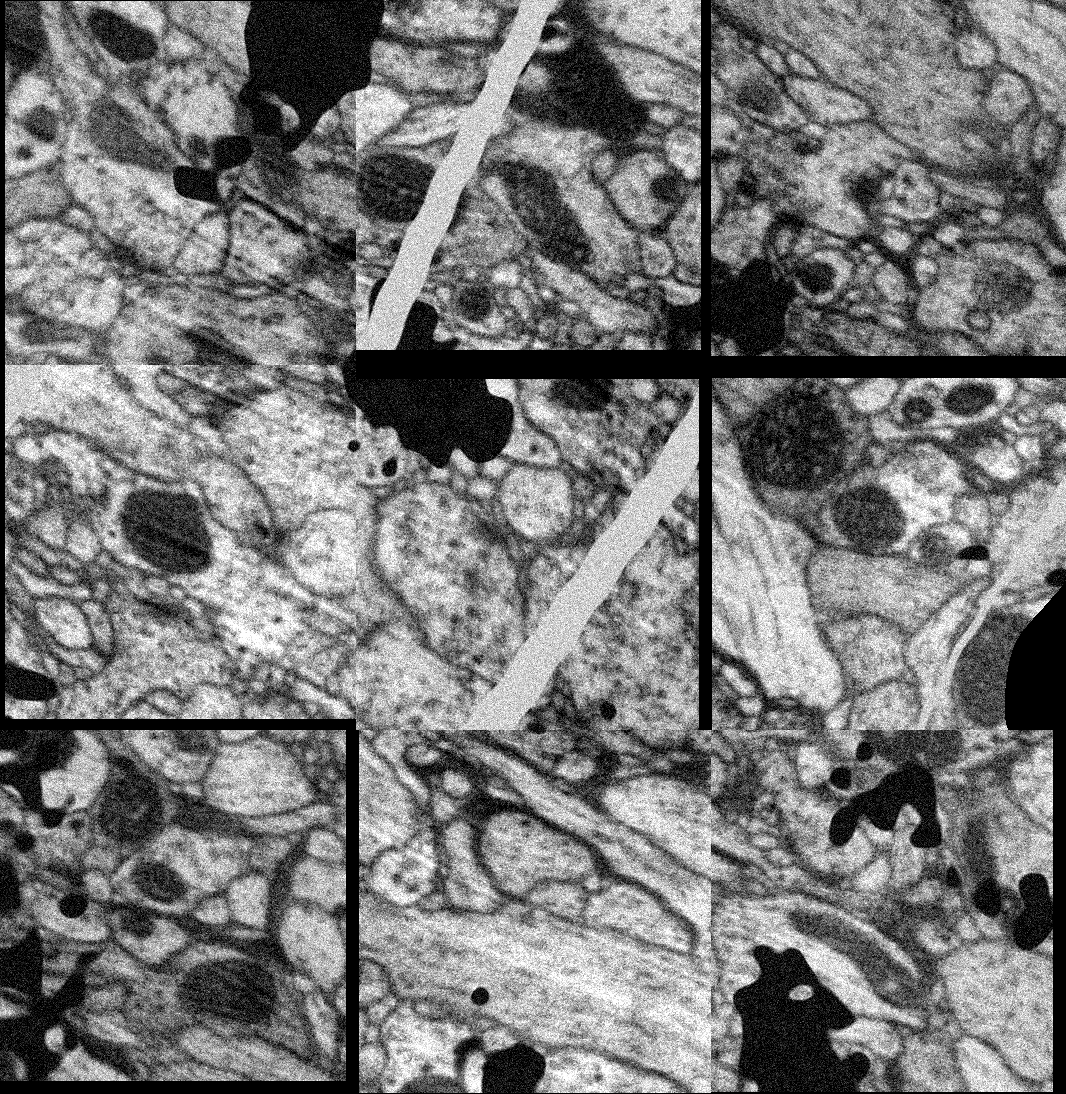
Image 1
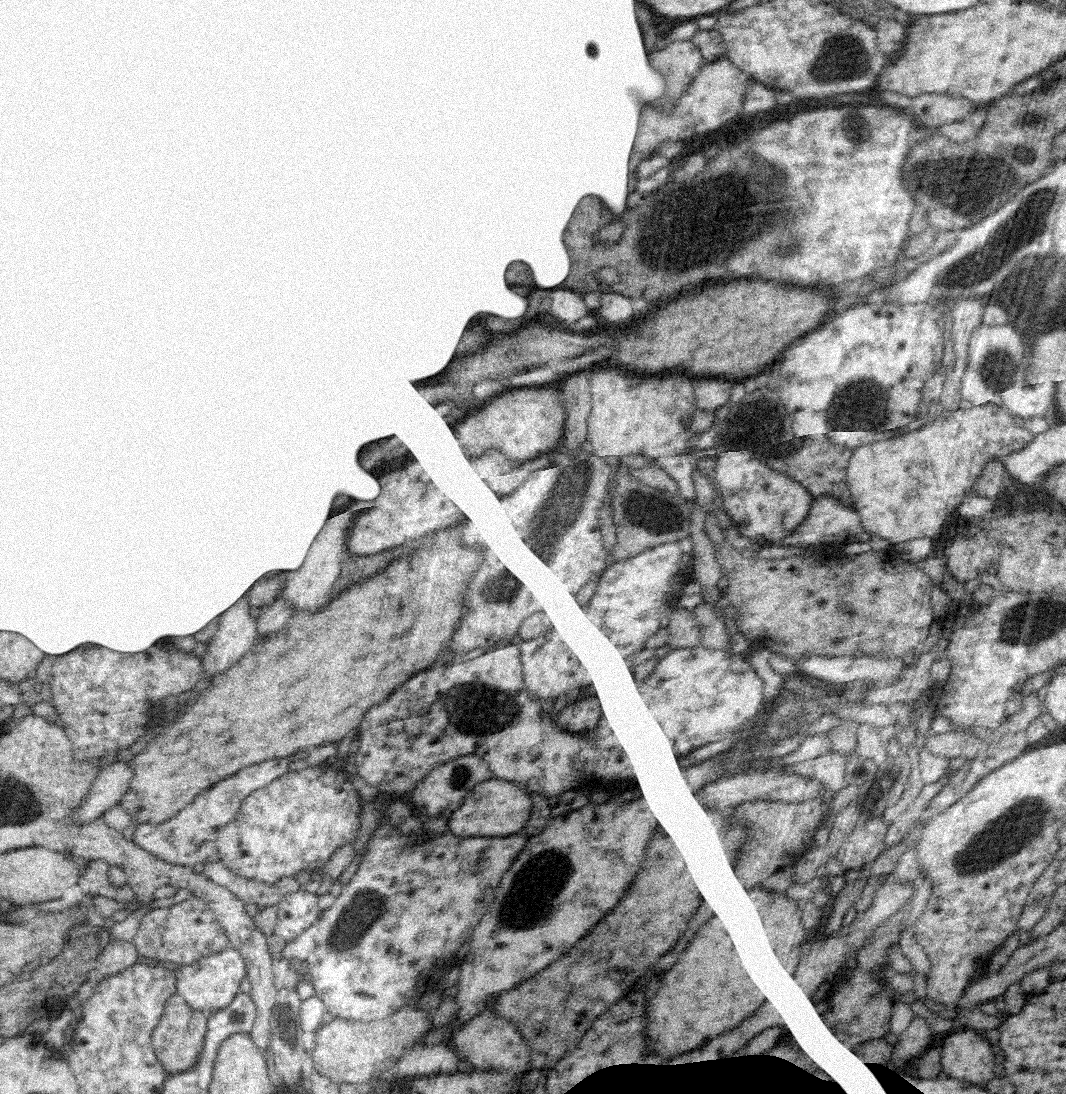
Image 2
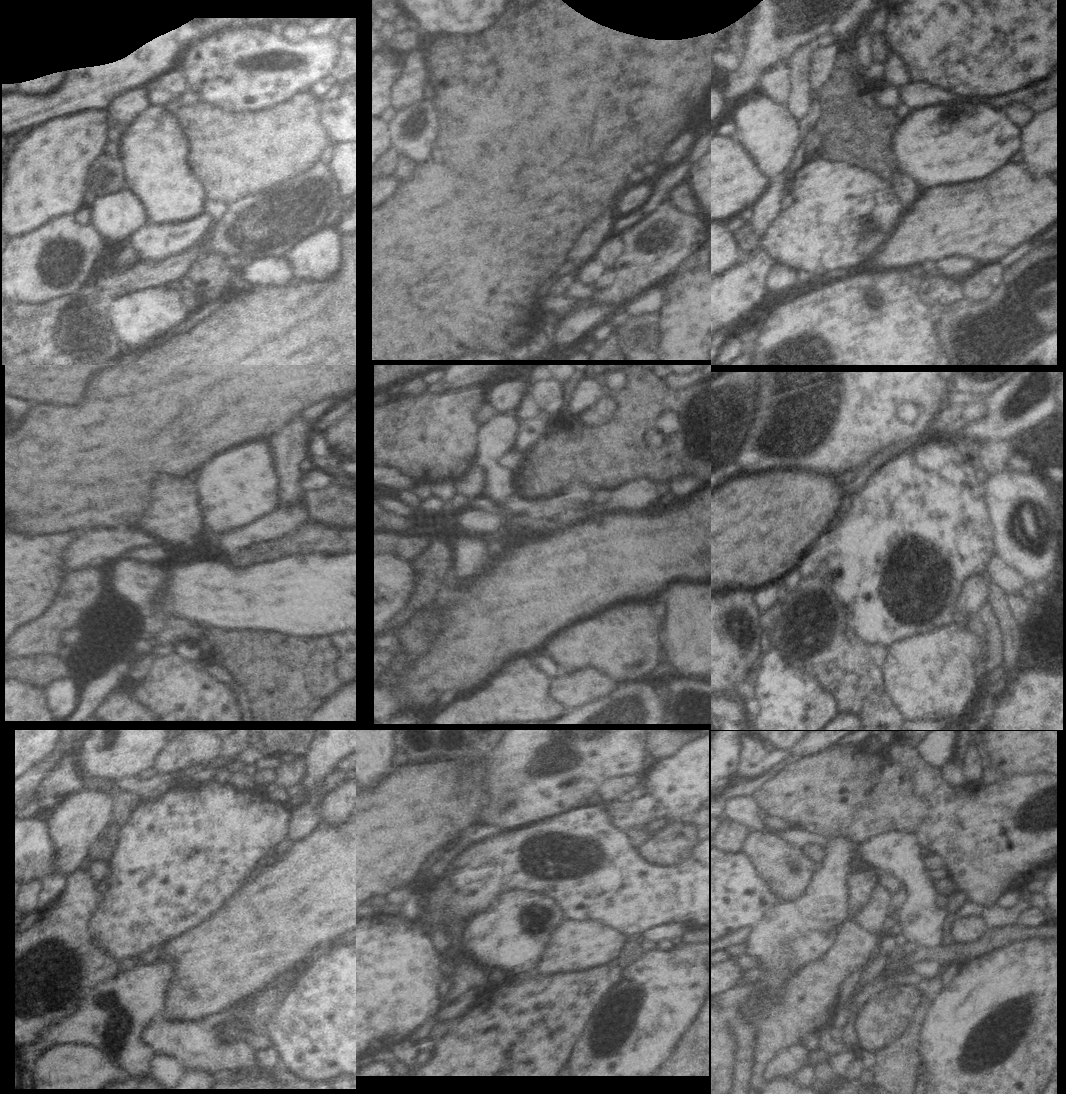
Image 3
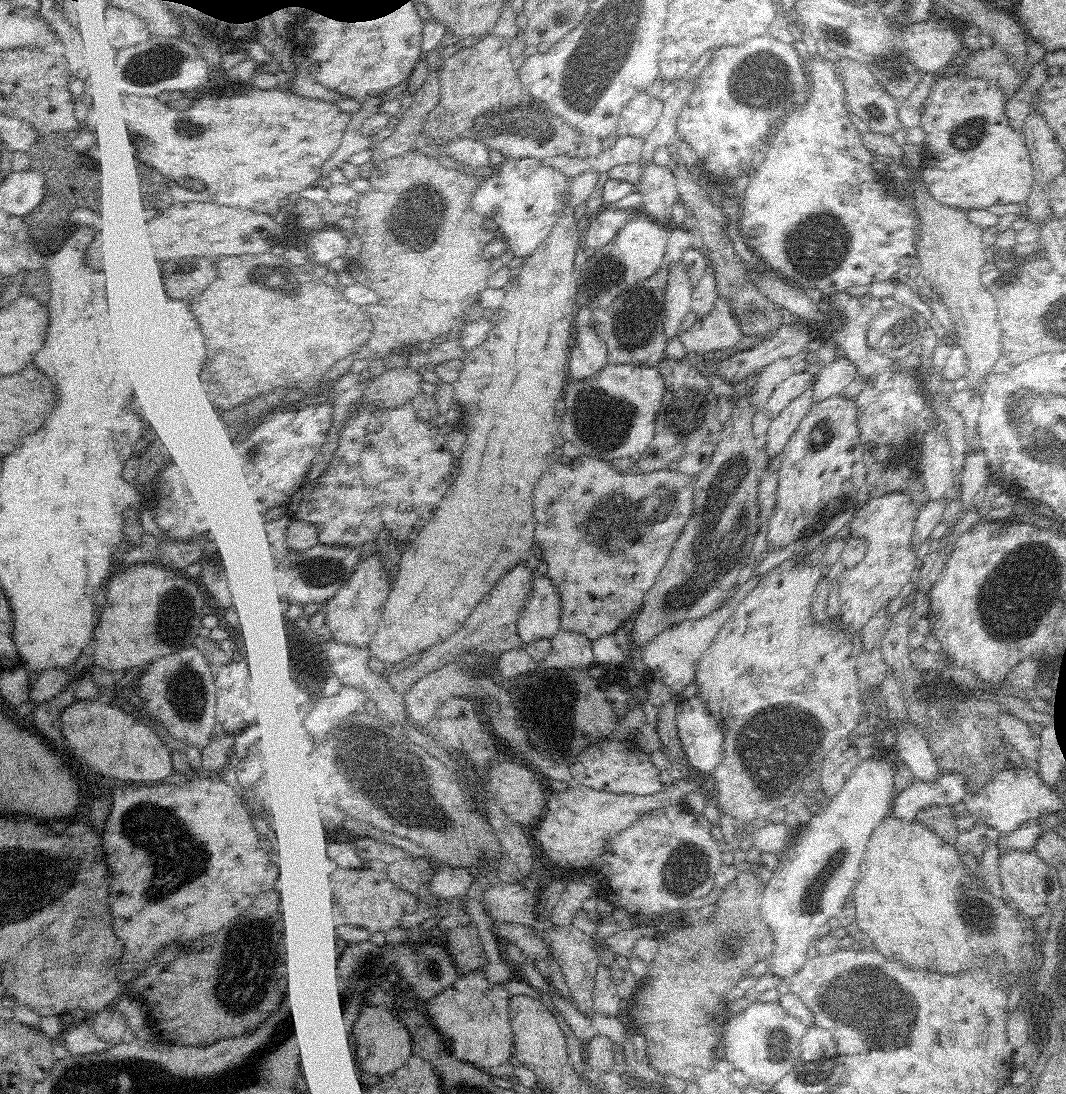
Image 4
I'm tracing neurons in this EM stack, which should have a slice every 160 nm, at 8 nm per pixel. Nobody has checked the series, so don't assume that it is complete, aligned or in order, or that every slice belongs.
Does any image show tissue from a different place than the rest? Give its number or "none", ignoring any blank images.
4

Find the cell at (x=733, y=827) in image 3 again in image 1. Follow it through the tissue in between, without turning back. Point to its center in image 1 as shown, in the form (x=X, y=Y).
(x=367, y=1063)

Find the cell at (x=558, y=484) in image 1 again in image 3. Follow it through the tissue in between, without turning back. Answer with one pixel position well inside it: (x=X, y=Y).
(x=582, y=945)

